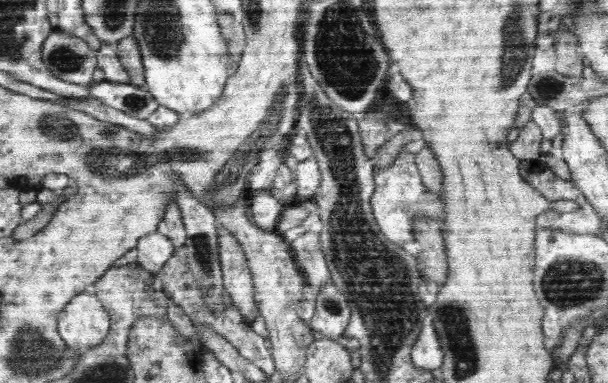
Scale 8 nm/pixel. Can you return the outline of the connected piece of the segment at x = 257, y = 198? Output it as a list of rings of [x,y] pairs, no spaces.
[[[268,190],[248,192],[247,196],[252,222],[265,231],[275,230],[284,206],[278,203]]]

